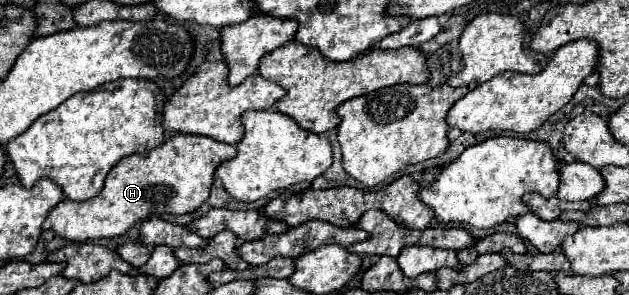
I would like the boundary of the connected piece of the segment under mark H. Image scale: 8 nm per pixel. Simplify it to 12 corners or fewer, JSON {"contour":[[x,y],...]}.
{"contour":[[174,133],[114,165],[98,197],[64,199],[60,237],[124,235],[192,213],[234,145]]}

